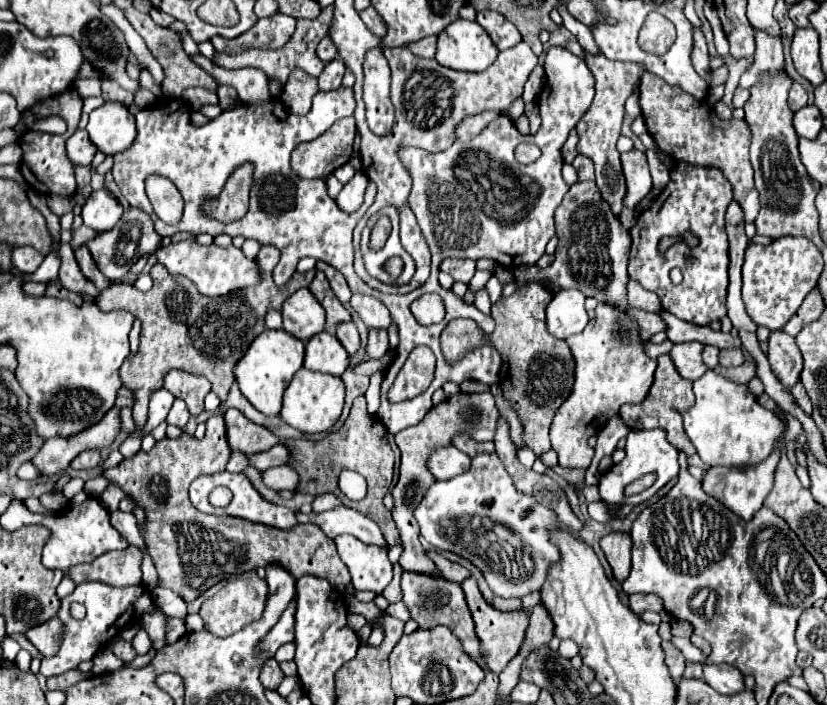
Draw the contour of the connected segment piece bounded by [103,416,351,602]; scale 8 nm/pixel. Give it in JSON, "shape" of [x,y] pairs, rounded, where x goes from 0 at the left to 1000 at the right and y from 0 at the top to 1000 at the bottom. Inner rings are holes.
{"shape":[[[265,590],[265,593],[250,596],[250,613],[248,613],[245,624],[238,624],[224,613],[214,624],[197,621],[180,641],[166,641],[161,650],[151,650],[141,664],[132,664],[125,670],[125,678],[129,678],[132,687],[137,684],[139,689],[144,689],[175,726],[175,740],[168,746],[168,755],[175,766],[178,786],[183,789],[183,794],[190,806],[192,831],[214,840],[224,854],[233,854],[241,843],[245,843],[250,834],[265,828],[267,823],[304,811],[316,803],[320,806],[328,794],[333,794],[333,800],[342,800],[357,820],[369,817],[369,814],[393,820],[400,826],[400,831],[405,837],[410,837],[412,843],[420,845],[420,831],[424,826],[422,806],[410,791],[405,769],[398,760],[393,760],[391,752],[383,749],[383,743],[362,743],[362,746],[340,752],[340,749],[328,749],[320,743],[308,743],[301,738],[265,735],[265,732],[245,729],[231,715],[226,692],[233,684],[233,678],[245,675],[245,672],[270,670],[272,658],[277,652],[277,644],[279,644],[279,638],[274,635],[274,624],[272,624],[270,590]]]}

